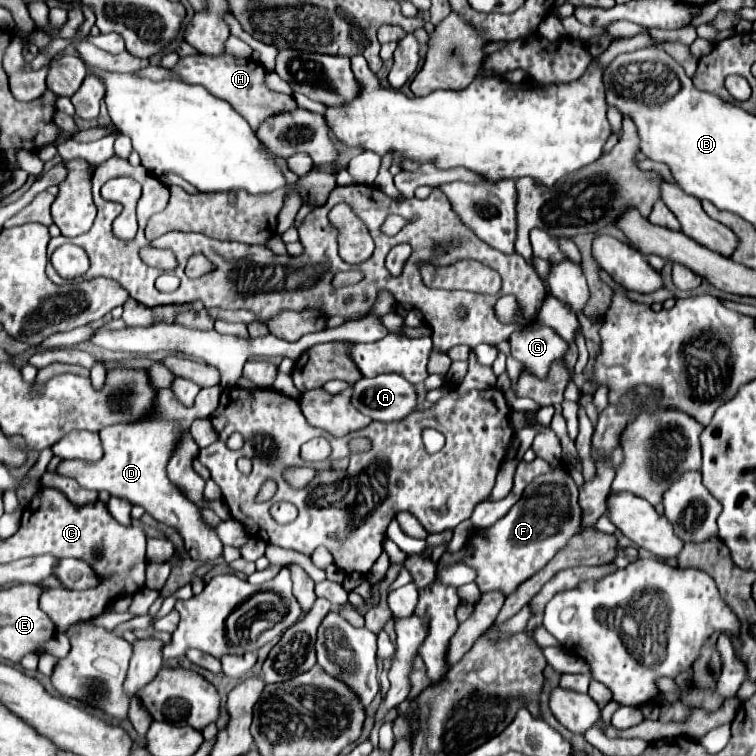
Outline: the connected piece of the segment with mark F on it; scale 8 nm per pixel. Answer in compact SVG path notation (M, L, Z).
M526 411L528 427L538 431L532 443L534 453L550 463L550 473L538 475L522 493L518 503L492 527L472 529L466 541L466 553L462 563L476 569L476 585L480 593L502 591L510 595L522 581L538 573L566 543L584 531L578 507L578 487L574 479L562 471L564 463L560 457L560 441L550 427L536 421L536 413Z

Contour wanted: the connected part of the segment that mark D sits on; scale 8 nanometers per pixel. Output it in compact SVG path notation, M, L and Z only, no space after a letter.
M206 387L198 393L196 403L192 407L184 407L170 389L158 389L154 397L154 411L142 421L130 423L130 425L108 425L100 431L102 445L104 445L104 457L100 461L64 461L58 467L60 475L74 477L80 487L84 489L96 489L96 491L108 491L110 495L118 495L128 499L134 505L142 505L146 513L150 513L158 523L170 525L178 531L178 535L184 541L184 549L188 555L196 561L212 561L222 555L222 541L218 539L214 527L204 523L204 517L200 509L194 503L188 503L186 497L170 483L166 477L166 465L170 461L170 455L180 443L180 437L190 429L190 423L194 419L206 419L210 417L210 411L218 407L222 387Z

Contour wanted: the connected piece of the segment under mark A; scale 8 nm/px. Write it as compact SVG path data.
M386 373L354 383L350 403L376 421L400 421L414 411L416 393L406 379Z

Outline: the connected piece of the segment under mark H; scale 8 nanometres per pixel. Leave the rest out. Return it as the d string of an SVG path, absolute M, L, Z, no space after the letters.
M190 55L190 57L180 57L178 65L172 71L182 81L190 85L202 85L214 97L228 101L250 123L254 131L258 131L260 123L264 123L268 117L278 113L288 113L298 107L292 97L282 93L272 93L266 89L264 69L252 59L236 59L230 55Z

